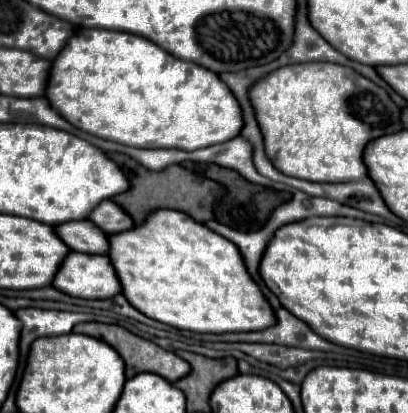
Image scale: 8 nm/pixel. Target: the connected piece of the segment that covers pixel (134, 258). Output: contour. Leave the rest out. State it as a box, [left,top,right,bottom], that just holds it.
[109,209,275,333]

